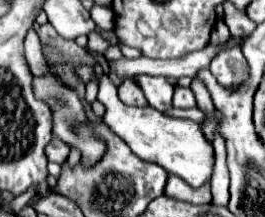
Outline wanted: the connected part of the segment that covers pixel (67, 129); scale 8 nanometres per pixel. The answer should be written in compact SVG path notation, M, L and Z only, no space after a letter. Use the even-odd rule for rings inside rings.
M49 72L47 78L35 78L35 96L37 96L39 100L47 102L47 104L51 106L51 110L53 110L53 134L55 134L59 140L63 140L63 142L67 142L67 144L79 148L85 166L97 162L97 160L103 156L105 144L93 134L93 128L89 126L89 120L87 120L87 116L85 116L83 104L81 104L81 100L79 100L79 96L77 96L75 90L69 90L69 88L65 88L63 84L59 84L59 80Z

